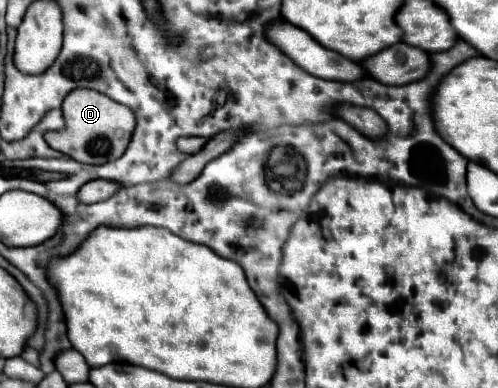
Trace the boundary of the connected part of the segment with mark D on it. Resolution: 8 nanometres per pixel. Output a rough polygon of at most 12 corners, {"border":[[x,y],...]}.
{"border":[[92,89],[62,103],[66,129],[46,143],[80,163],[122,157],[128,107]]}

